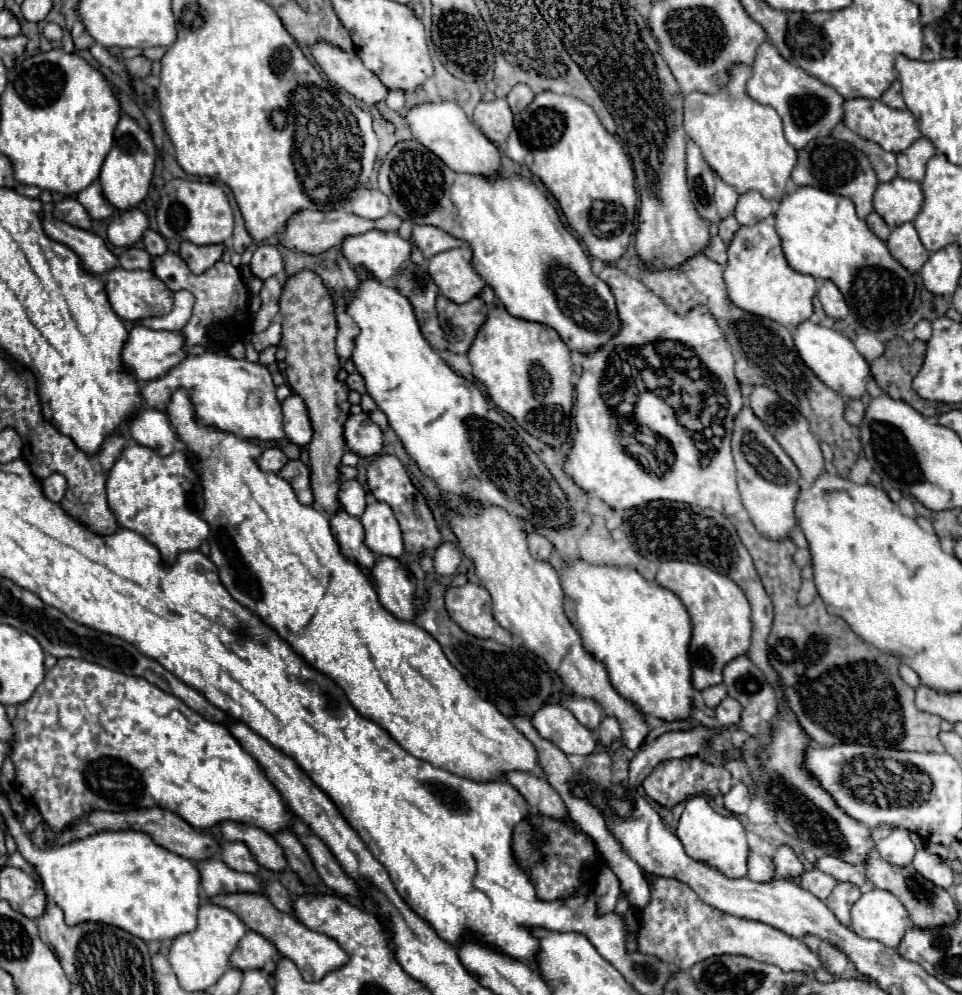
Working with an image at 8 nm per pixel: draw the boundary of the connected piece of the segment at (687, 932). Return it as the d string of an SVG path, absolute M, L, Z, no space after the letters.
M644 872L644 876L650 884L650 902L640 910L638 950L642 954L656 956L680 970L690 970L696 962L720 954L742 954L788 972L796 970L814 974L820 968L820 958L816 958L802 940L792 938L764 922L724 914L702 902L692 888L676 878L654 876L648 872Z

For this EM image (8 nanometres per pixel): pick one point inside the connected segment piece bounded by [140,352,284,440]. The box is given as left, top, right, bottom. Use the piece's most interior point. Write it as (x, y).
(238, 396)

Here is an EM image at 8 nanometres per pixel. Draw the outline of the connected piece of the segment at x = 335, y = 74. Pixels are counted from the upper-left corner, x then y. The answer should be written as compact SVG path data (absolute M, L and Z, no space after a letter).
M318 42L312 46L312 56L334 84L364 104L376 106L386 100L386 86L362 64L356 52L344 52L332 44Z

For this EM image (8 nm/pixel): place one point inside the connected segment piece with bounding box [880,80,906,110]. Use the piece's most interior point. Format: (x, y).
(892, 97)

